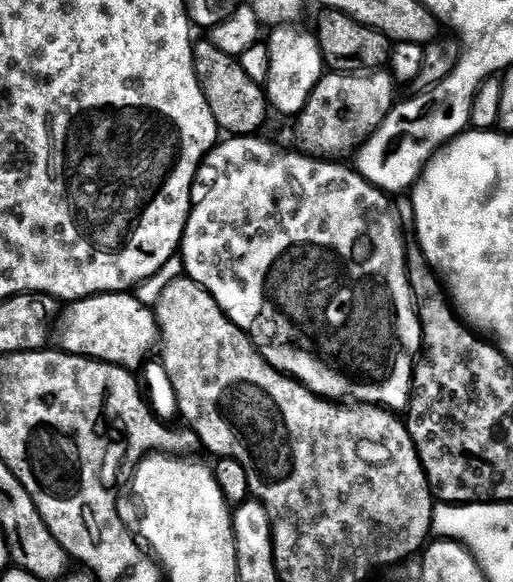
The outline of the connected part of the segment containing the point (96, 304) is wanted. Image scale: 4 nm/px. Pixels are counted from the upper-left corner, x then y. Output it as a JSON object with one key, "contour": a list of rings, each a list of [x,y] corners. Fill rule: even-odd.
{"contour":[[[107,292],[75,300],[55,320],[56,347],[72,356],[88,356],[104,364],[117,364],[120,368],[137,370],[159,342],[157,317],[154,309],[129,292]]]}

